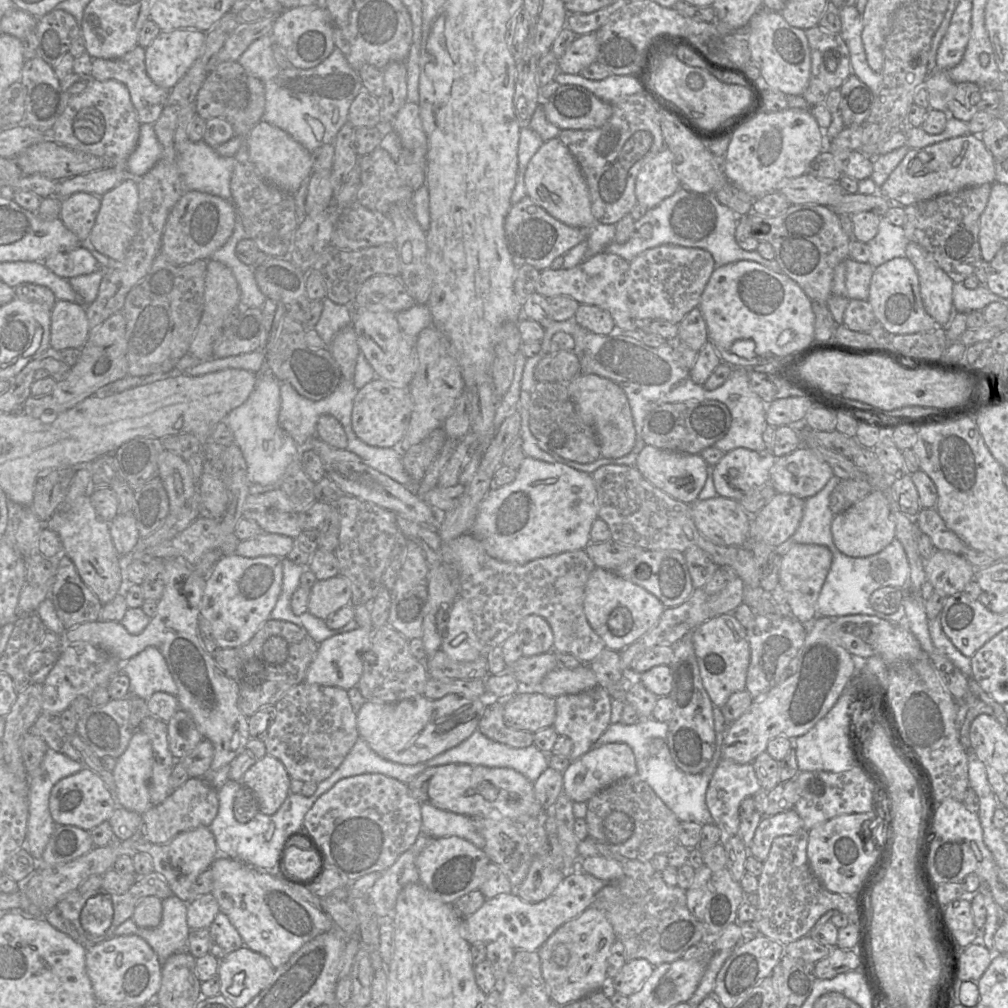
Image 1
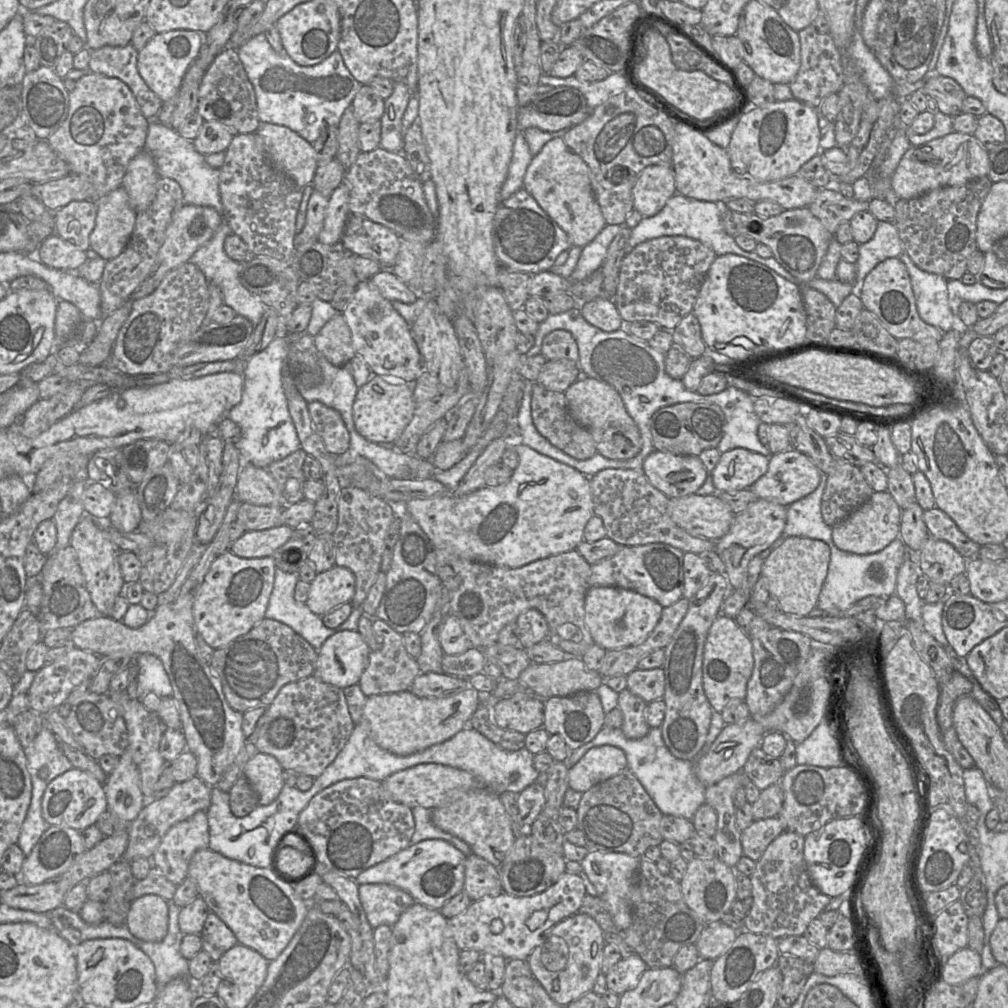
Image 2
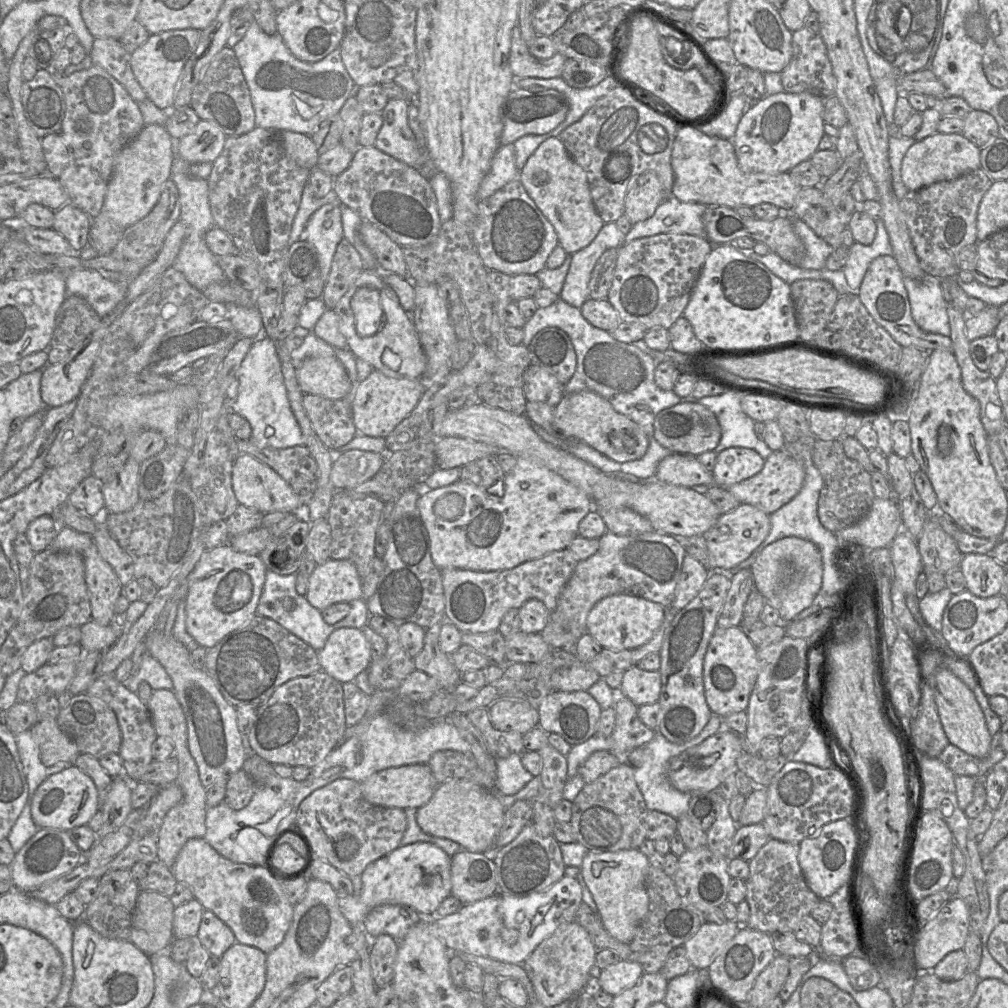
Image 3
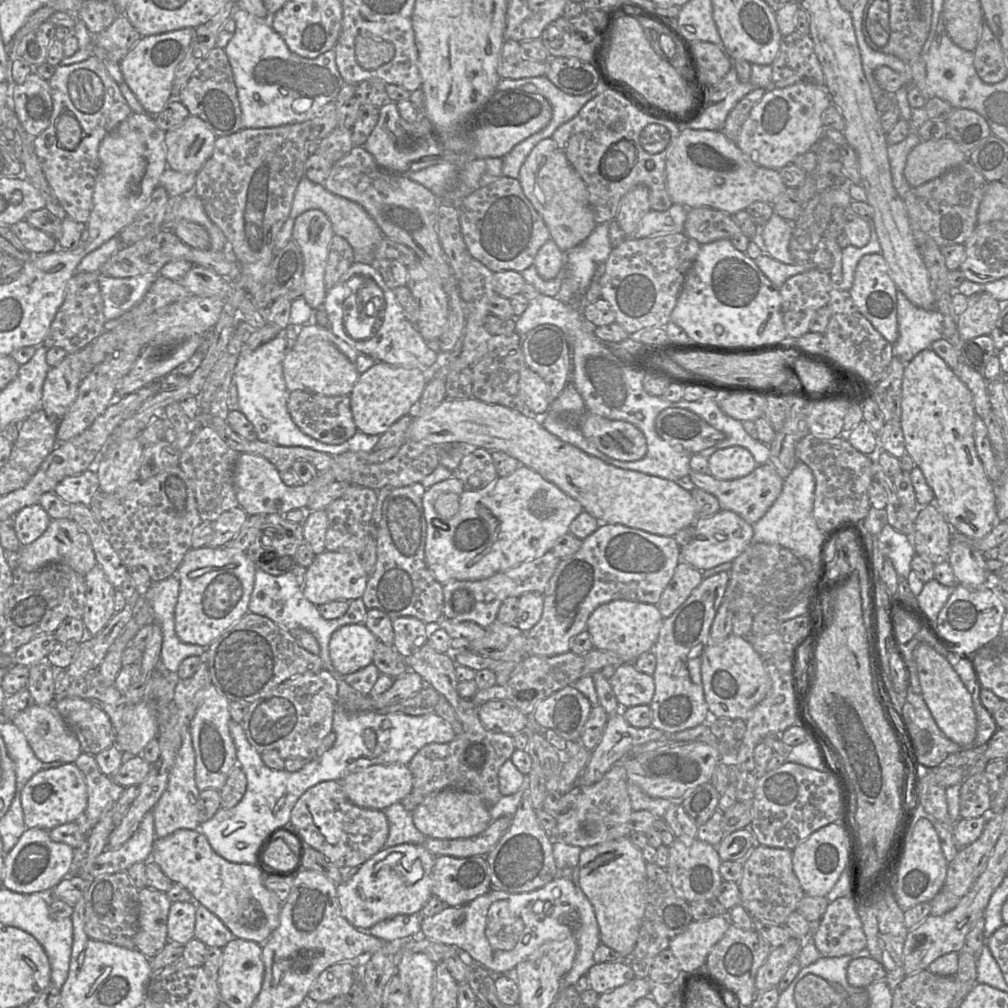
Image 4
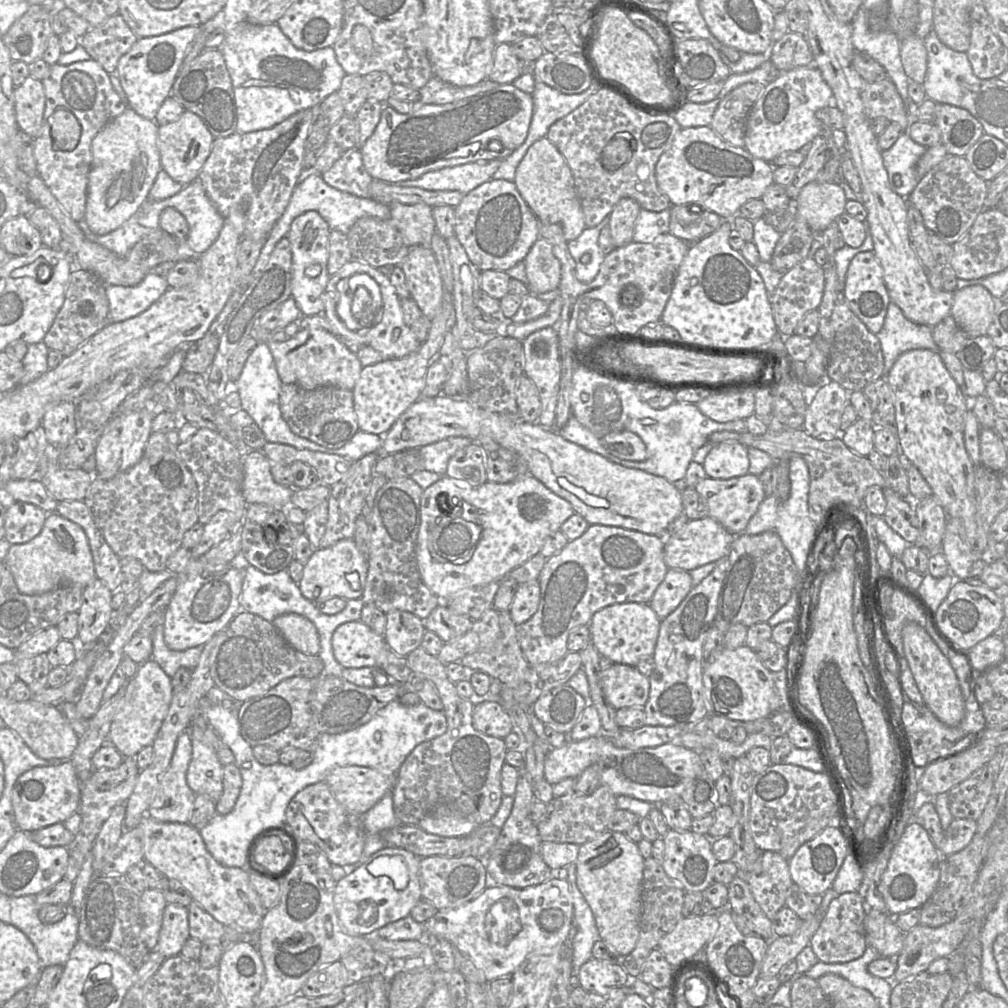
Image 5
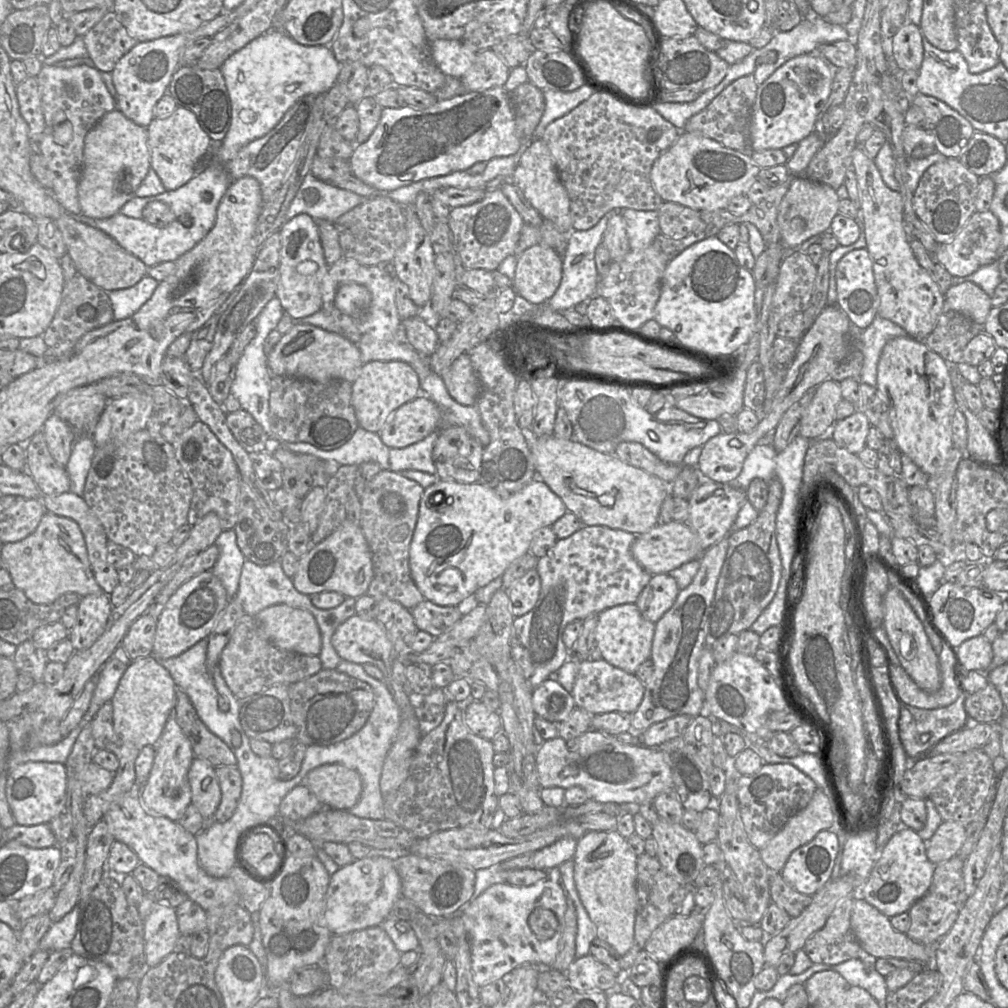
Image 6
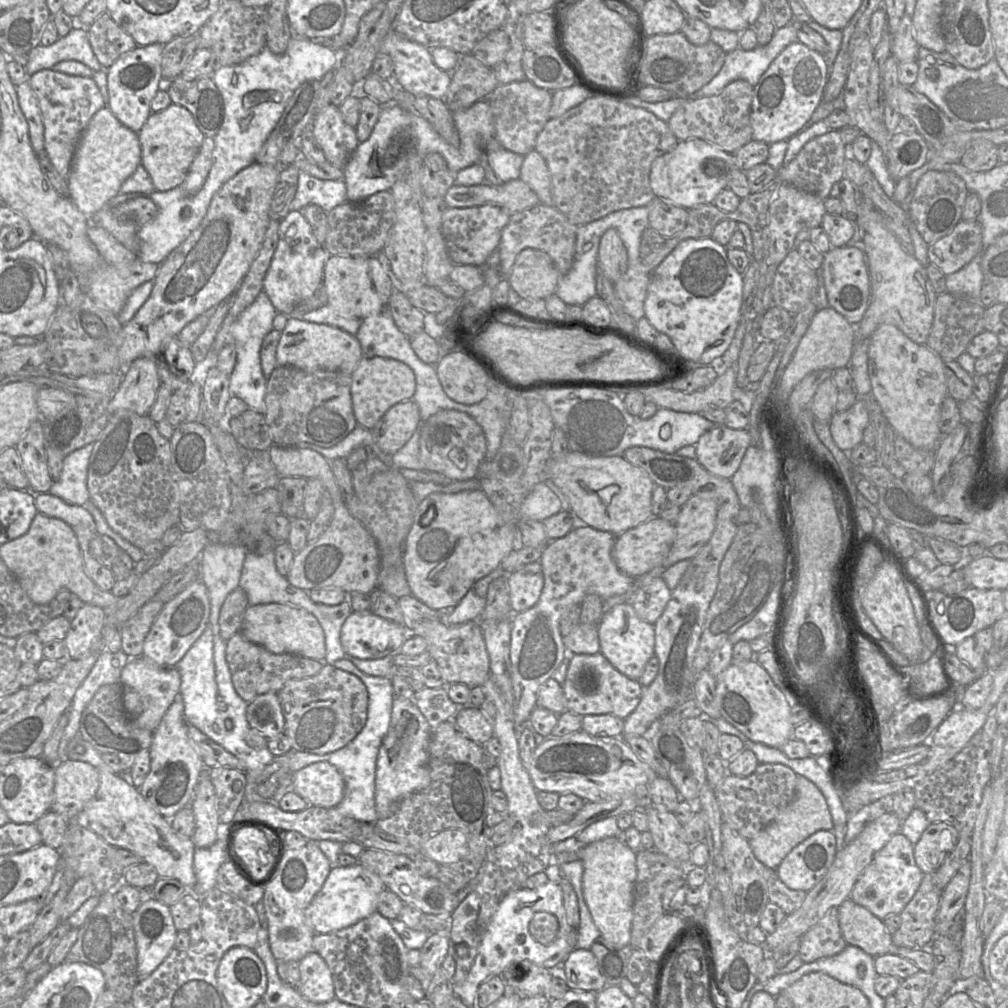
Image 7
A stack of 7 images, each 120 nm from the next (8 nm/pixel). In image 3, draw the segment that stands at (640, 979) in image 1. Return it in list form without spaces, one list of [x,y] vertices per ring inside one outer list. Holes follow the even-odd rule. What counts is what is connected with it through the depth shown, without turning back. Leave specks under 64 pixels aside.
[[[620,960],[600,970],[597,975],[601,989],[614,997],[635,985],[643,973],[638,963]]]

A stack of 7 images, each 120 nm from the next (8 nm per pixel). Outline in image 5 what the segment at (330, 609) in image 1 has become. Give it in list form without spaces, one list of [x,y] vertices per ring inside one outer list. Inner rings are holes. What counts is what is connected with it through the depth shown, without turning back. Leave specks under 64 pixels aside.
[[[342,539],[334,545],[315,549],[304,564],[302,579],[298,583],[302,595],[315,602],[333,597],[345,600],[360,599],[363,595],[368,572],[368,559],[356,546],[354,539]]]

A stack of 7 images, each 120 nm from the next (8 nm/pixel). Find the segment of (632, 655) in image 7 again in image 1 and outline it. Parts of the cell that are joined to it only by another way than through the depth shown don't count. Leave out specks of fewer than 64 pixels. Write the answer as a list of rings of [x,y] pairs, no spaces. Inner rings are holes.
[[[595,567],[589,575],[585,586],[583,607],[591,628],[602,638],[608,649],[618,652],[638,640],[653,628],[665,609],[662,602],[643,587],[625,580],[614,571],[601,567]]]

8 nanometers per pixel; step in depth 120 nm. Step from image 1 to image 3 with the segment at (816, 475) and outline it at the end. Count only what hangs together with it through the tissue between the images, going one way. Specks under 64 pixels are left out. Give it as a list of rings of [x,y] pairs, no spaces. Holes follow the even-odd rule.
[[[784,450],[773,451],[765,460],[760,472],[753,477],[728,487],[741,504],[751,504],[771,515],[794,498],[805,480],[804,463],[796,460]]]

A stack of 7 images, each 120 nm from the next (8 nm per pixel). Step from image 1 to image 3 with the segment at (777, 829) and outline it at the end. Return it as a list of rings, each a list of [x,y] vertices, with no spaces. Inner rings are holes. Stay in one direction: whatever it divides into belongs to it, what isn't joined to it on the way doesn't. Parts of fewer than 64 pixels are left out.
[[[762,823],[738,825],[726,858],[749,861],[769,839],[770,836]]]

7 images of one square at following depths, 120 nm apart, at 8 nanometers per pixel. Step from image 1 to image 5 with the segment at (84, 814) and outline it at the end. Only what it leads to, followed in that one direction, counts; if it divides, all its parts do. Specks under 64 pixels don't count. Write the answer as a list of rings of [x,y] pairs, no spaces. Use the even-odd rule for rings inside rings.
[[[71,761],[56,766],[37,766],[18,777],[12,790],[17,828],[27,833],[63,823],[80,807],[80,780]]]

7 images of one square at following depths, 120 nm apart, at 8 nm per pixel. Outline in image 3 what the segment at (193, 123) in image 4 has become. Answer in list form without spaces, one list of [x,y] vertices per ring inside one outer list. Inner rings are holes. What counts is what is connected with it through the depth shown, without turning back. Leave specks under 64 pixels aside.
[[[200,119],[191,134],[174,140],[174,159],[177,154],[189,164],[213,163],[221,154],[226,139],[227,136],[219,127]]]

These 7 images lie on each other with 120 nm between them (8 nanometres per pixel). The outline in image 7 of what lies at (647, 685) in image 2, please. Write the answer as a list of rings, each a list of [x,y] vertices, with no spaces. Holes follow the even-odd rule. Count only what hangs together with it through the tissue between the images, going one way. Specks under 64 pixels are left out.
[[[600,652],[570,654],[562,688],[567,700],[567,711],[581,716],[612,714],[623,720],[638,706],[644,689],[638,680],[630,679],[614,668]]]

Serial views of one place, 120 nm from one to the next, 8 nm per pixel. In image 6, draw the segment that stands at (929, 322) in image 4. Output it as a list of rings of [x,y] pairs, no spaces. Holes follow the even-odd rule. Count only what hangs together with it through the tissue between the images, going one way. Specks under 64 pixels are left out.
[[[877,315],[862,333],[864,360],[859,383],[876,386],[877,366],[882,349],[891,339],[906,336],[909,335],[902,327]]]

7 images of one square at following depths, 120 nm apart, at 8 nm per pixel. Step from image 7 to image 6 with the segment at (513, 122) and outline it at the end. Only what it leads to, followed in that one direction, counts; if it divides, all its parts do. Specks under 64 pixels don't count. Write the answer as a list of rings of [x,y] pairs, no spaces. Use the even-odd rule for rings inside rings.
[[[530,81],[509,91],[515,117],[515,132],[521,143],[529,144],[545,108],[543,92]]]

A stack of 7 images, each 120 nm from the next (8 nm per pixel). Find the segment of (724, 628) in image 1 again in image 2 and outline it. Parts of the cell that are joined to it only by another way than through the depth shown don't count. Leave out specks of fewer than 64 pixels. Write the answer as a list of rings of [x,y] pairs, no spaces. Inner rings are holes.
[[[719,615],[712,623],[704,644],[703,689],[717,712],[734,699],[746,699],[747,684],[754,667],[751,638],[739,627],[734,618]]]

